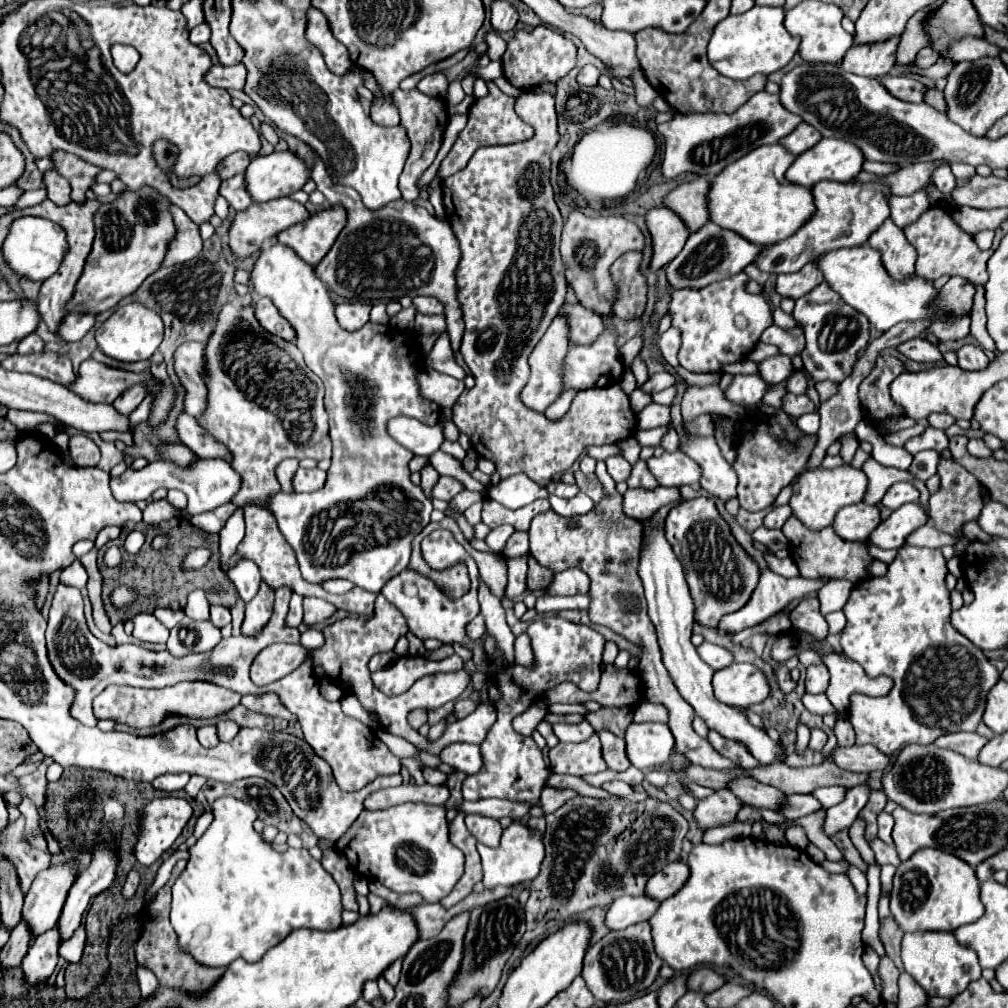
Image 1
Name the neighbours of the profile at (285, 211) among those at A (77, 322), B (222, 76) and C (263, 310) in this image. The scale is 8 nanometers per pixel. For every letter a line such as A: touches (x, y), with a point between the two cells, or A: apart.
A: apart
B: apart
C: apart

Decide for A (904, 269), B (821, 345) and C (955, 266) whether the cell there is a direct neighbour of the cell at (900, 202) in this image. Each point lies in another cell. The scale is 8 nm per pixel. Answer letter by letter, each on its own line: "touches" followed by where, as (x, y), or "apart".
A: touches (894, 223)
B: apart
C: touches (918, 218)

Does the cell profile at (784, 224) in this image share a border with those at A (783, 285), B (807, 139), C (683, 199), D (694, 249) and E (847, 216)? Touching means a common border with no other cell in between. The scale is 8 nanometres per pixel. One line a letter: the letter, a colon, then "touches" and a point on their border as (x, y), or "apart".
A: apart
B: touches (787, 149)
C: touches (707, 199)
D: touches (737, 234)
E: touches (804, 224)

